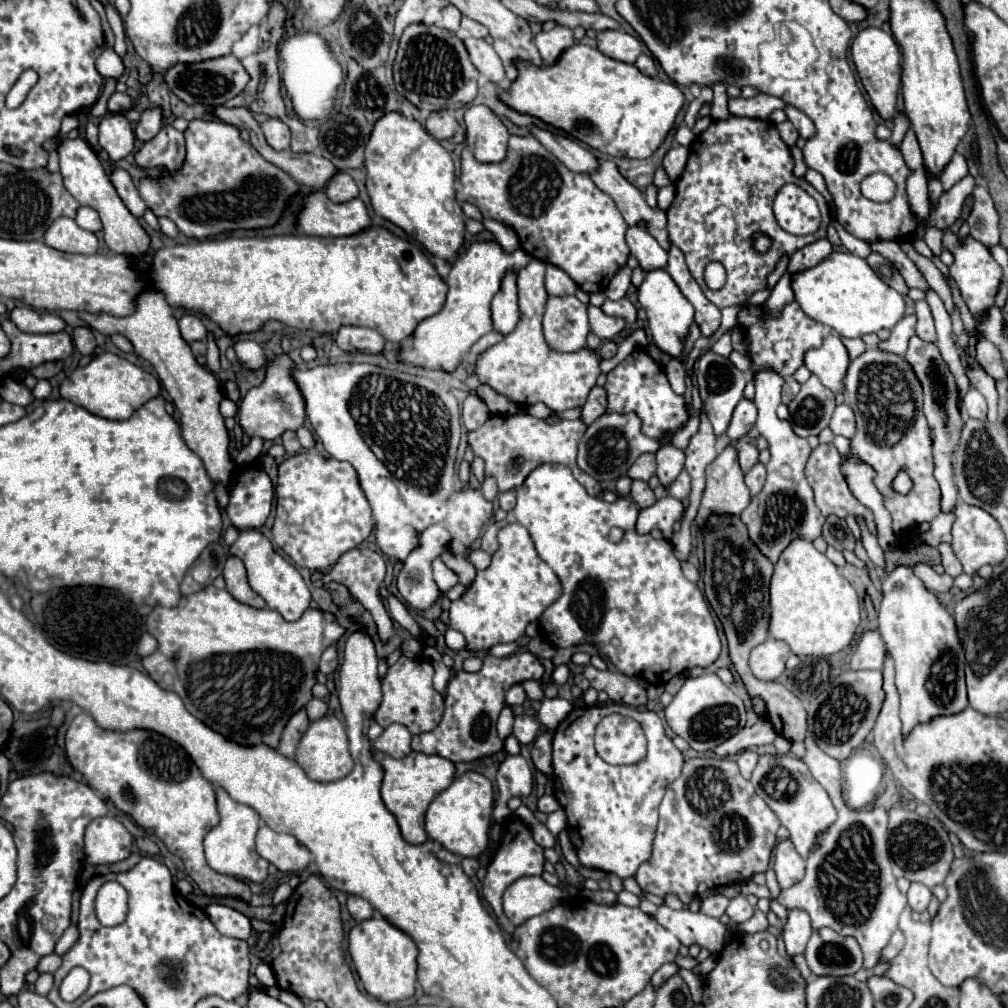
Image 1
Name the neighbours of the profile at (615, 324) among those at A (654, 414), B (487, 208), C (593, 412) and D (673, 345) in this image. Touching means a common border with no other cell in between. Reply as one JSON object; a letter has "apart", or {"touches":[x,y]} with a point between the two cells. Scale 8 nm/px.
{"A":"apart","B":{"touches":[583,290]},"C":"apart","D":"apart"}

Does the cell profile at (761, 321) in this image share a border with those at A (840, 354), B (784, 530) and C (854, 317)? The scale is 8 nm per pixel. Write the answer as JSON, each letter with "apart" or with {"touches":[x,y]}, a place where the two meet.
{"A":{"touches":[813,349]},"B":{"touches":[768,370]},"C":{"touches":[808,315]}}

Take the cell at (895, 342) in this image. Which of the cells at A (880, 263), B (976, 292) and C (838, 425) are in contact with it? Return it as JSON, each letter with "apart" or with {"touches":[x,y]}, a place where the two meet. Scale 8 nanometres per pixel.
{"A":"apart","B":"apart","C":"apart"}

